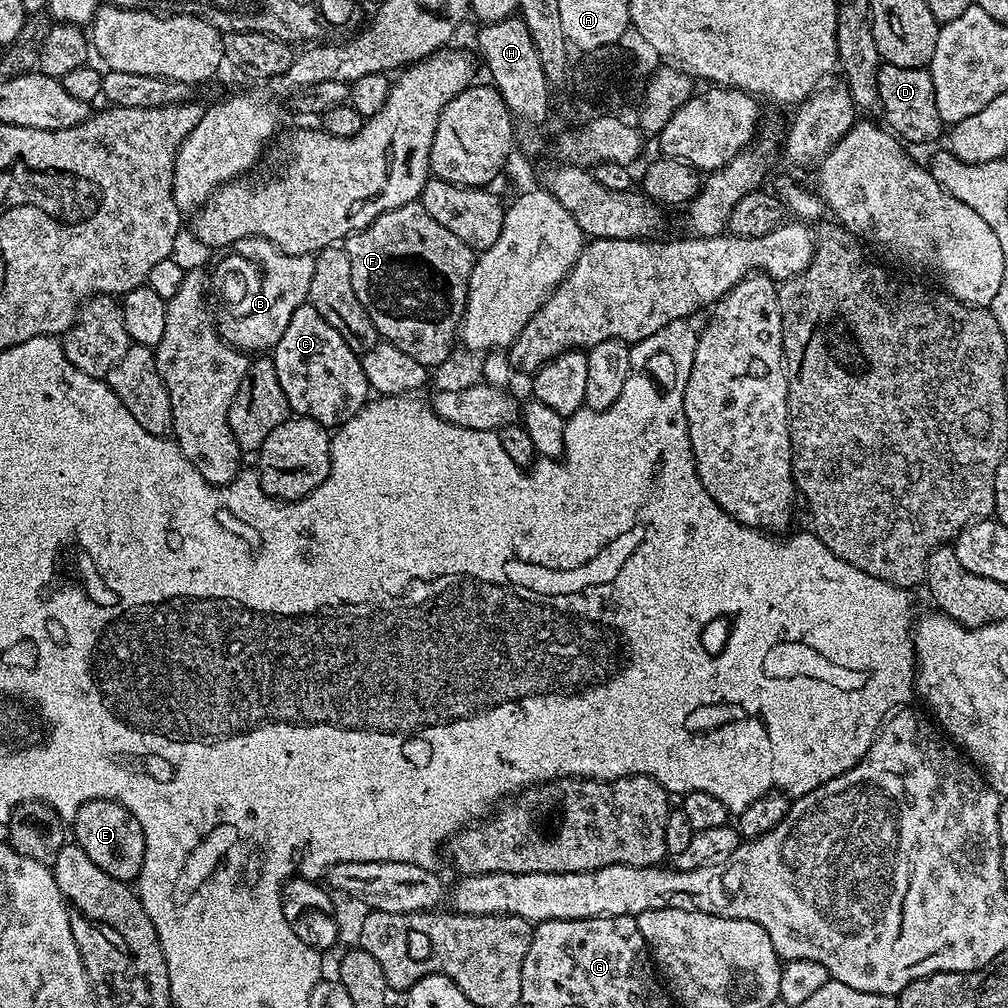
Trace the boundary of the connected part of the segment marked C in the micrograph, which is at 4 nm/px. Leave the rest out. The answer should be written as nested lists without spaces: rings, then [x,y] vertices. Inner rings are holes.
[[[305,302],[294,310],[290,326],[286,326],[282,338],[278,338],[275,348],[271,349],[270,359],[274,362],[274,370],[278,370],[278,383],[286,393],[289,409],[329,430],[335,430],[354,418],[370,399],[360,356],[350,350],[346,338],[342,338],[342,334],[338,334],[338,330],[334,330],[312,304]]]

